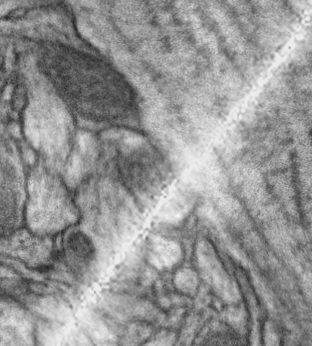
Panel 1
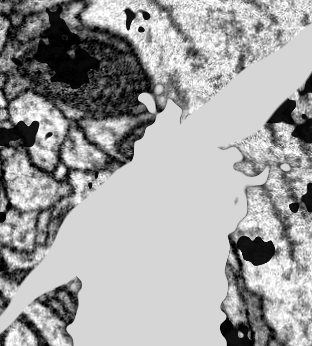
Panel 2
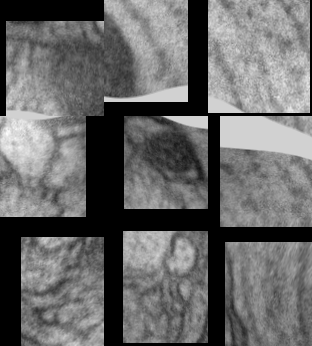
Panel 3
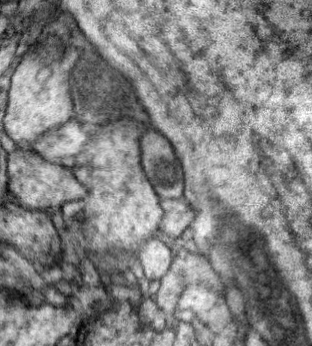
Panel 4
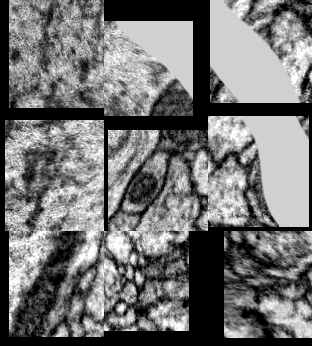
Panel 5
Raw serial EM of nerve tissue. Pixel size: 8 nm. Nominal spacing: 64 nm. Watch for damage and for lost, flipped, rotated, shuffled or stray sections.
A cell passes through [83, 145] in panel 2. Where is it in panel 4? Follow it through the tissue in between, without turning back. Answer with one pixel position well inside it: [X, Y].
[58, 144]

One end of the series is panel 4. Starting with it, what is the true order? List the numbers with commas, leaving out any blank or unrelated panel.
4, 5, 1, 3, 2

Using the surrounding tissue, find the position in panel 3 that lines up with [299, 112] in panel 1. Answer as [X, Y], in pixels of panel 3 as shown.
[291, 96]

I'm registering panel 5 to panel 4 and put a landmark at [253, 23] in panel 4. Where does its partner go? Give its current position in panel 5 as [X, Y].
[44, 28]

